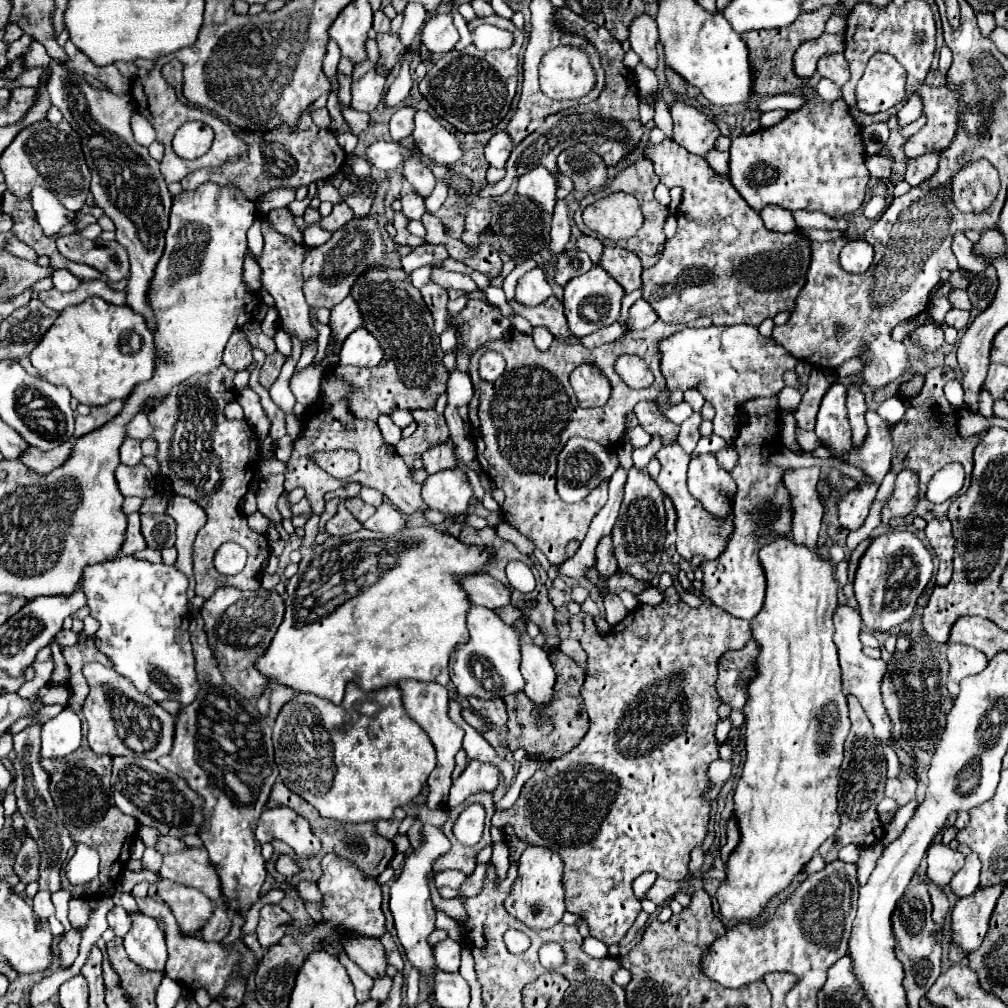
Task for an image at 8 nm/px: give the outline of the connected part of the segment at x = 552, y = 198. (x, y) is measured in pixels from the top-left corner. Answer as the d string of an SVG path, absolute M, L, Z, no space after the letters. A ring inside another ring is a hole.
M536 166L532 172L520 176L518 194L534 200L546 212L552 212L556 204L556 180L544 166Z

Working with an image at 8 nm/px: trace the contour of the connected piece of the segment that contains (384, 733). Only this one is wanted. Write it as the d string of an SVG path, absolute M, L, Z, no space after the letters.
M350 682L340 704L310 692L300 692L282 706L274 722L272 740L280 780L292 792L310 802L320 816L340 822L376 822L382 818L392 820L392 810L410 804L420 794L436 766L434 746L426 732L406 714L400 690L396 686L364 692L360 686Z

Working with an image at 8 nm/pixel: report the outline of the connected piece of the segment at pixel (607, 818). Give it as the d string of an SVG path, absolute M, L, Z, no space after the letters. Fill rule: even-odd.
M674 586L668 588L666 592L666 602L662 606L636 606L620 624L614 626L614 630L610 630L608 634L600 636L594 628L592 616L586 614L584 624L584 636L580 638L582 648L588 654L588 674L582 686L582 698L584 698L584 706L586 712L590 716L590 730L586 732L584 740L568 754L564 754L562 758L550 760L548 764L544 764L522 788L520 798L516 800L516 804L512 808L506 810L496 810L496 814L492 816L492 826L496 828L504 828L504 826L512 826L516 836L532 846L546 846L552 848L554 852L560 854L560 858L564 860L564 890L566 890L566 910L572 914L578 914L590 928L590 936L598 938L600 942L604 942L606 946L612 944L620 944L620 940L626 936L628 928L634 924L636 916L640 914L642 906L640 900L636 900L634 892L632 892L632 882L636 876L640 876L646 870L652 870L656 874L660 874L662 878L668 880L684 880L688 874L688 862L690 862L690 852L704 842L706 834L708 834L708 820L710 820L710 802L704 798L704 794L712 788L712 782L708 780L708 766L718 760L718 742L716 742L716 724L718 724L718 708L722 704L718 692L716 692L716 664L720 660L720 656L726 650L738 650L744 648L744 644L750 640L752 632L750 632L750 622L748 620L740 620L734 616L728 616L722 608L714 606L714 604L702 604L700 608L692 608L688 604L684 604L680 600L680 594L674 590Z

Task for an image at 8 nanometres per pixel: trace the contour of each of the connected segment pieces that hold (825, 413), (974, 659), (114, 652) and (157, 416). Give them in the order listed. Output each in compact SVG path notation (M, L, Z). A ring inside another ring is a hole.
M832 384L824 394L816 418L816 436L832 450L850 448L852 432L846 412L846 388L842 384Z
M950 644L948 646L948 662L950 662L950 672L948 672L948 692L952 698L958 696L958 684L962 678L978 674L980 670L986 668L988 658L966 644Z
M118 556L104 564L94 564L84 568L82 592L88 596L90 616L100 622L96 632L96 646L104 652L118 674L128 678L138 692L144 692L156 704L164 700L176 700L188 706L196 700L200 684L196 680L196 660L192 654L190 634L188 634L188 598L186 598L188 578L168 564L152 564L146 560L136 560L132 556Z
M220 364L210 374L196 374L174 386L166 400L148 412L148 420L154 426L152 436L158 442L160 472L168 480L170 490L190 496L208 514L208 522L200 528L192 552L196 596L204 600L220 586L258 590L260 572L270 556L266 536L254 532L240 512L240 500L248 492L260 462L260 440L254 436L252 428L248 428L246 420L228 420L224 416L224 408L236 398L234 376L236 370L230 370L226 364ZM224 542L236 542L248 552L244 570L234 576L222 576L214 568L214 554Z

